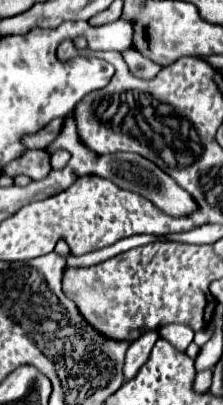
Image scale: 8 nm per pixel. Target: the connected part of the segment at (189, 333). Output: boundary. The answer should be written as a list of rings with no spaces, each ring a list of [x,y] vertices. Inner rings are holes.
[[[167,324],[167,326],[163,326],[163,330],[159,330],[159,334],[161,334],[161,338],[169,340],[179,352],[185,352],[189,358],[195,358],[195,354],[199,352],[199,346],[193,342],[195,332],[185,324]]]

